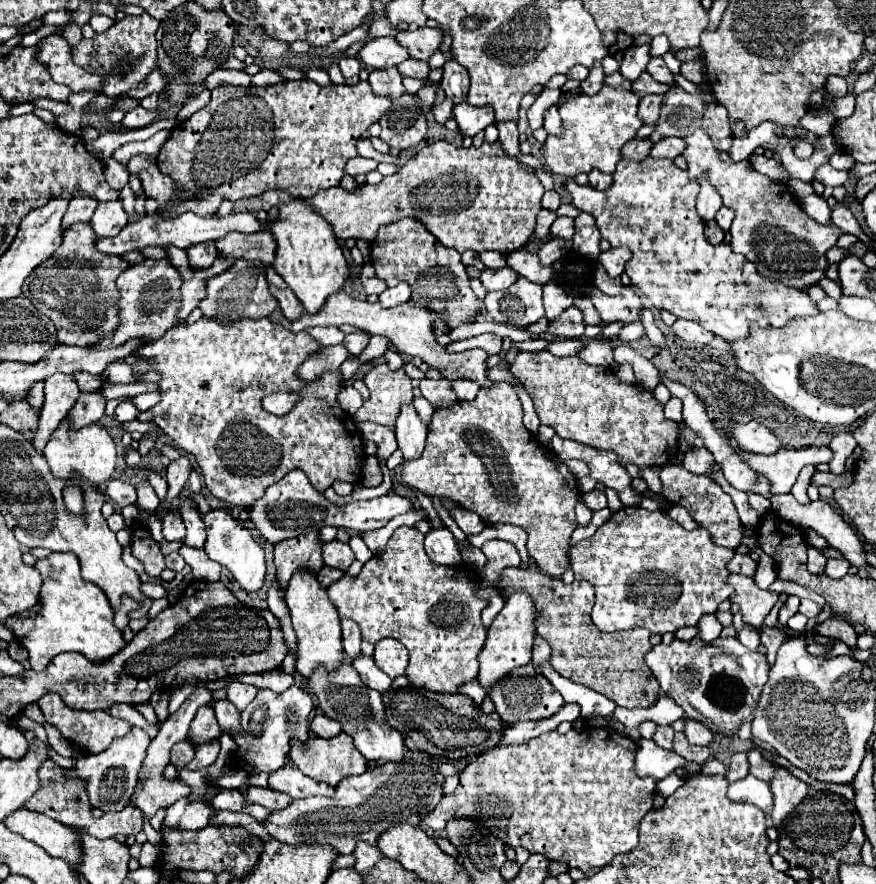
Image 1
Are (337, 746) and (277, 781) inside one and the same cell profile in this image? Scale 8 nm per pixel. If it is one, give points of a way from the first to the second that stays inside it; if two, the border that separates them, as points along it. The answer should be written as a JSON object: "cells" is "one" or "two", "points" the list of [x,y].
{"cells":"two","points":[[287,762],[297,766],[309,778],[326,782],[329,786],[334,787]]}

